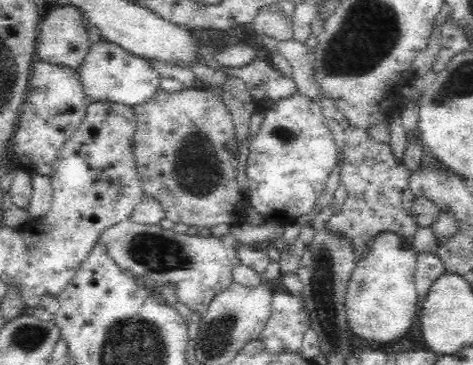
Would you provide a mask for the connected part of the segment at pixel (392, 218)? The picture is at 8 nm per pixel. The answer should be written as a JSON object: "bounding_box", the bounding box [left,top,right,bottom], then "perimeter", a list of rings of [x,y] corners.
{"bounding_box":[319,86,420,264],"perimeter":[[[321,86],[320,96],[323,115],[339,151],[345,154],[340,181],[345,183],[347,197],[339,211],[324,221],[319,232],[328,235],[332,241],[346,241],[342,245],[348,249],[355,264],[368,252],[370,242],[378,234],[393,233],[412,242],[420,225],[410,214],[412,202],[416,198],[409,183],[409,167],[396,155],[390,144],[371,141],[365,128],[352,123],[343,108],[337,106],[337,100],[329,88]]]}

